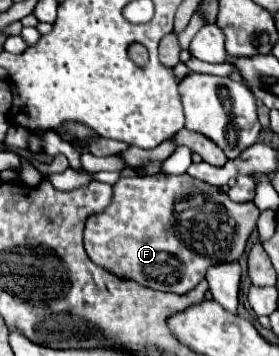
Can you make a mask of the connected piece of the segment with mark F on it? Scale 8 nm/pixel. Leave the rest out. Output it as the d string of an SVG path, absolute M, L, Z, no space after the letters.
M157 173L155 177L121 177L113 185L113 203L97 215L91 215L85 225L87 255L101 267L119 277L133 279L145 287L173 293L189 293L205 279L205 273L215 263L239 261L247 239L257 227L259 209L253 201L233 203L227 193L205 181L183 175Z

